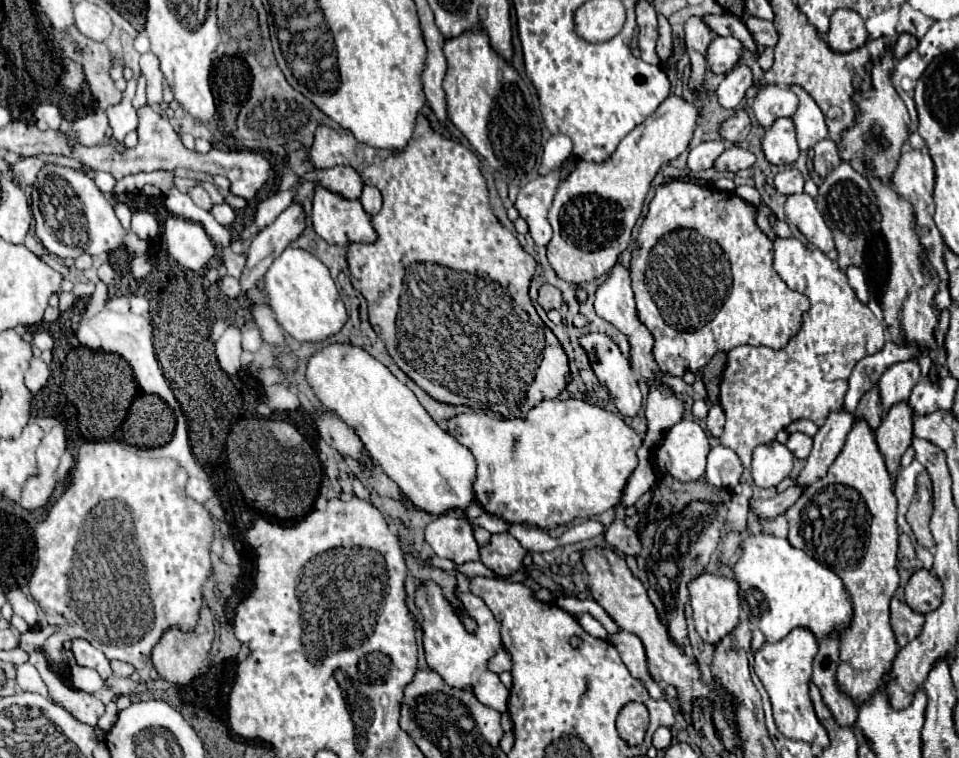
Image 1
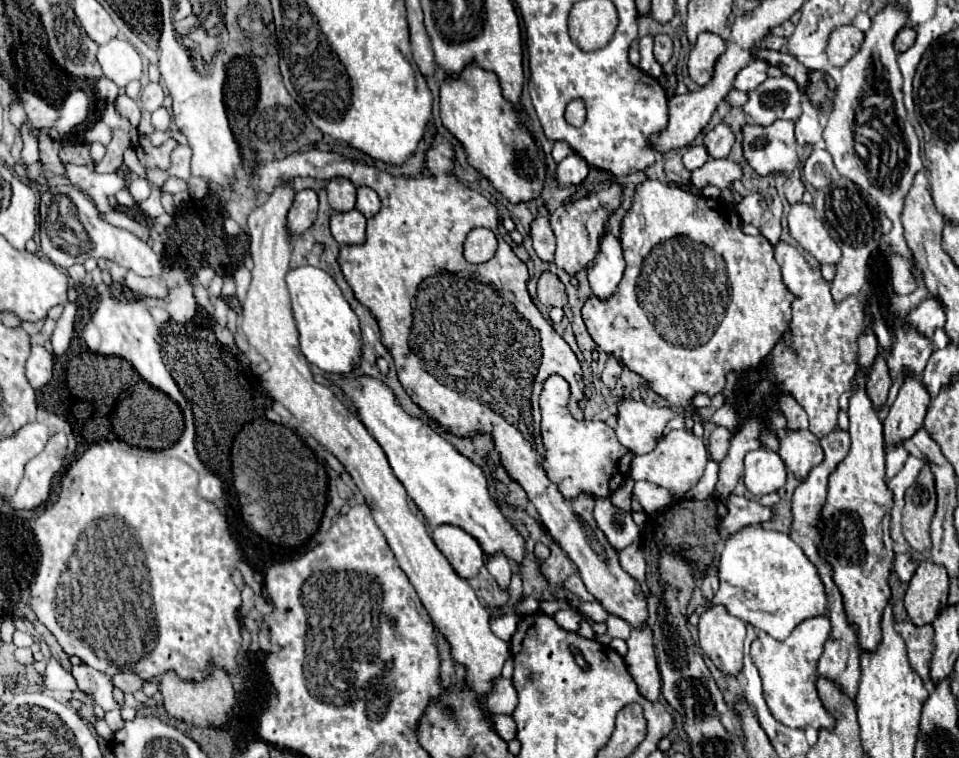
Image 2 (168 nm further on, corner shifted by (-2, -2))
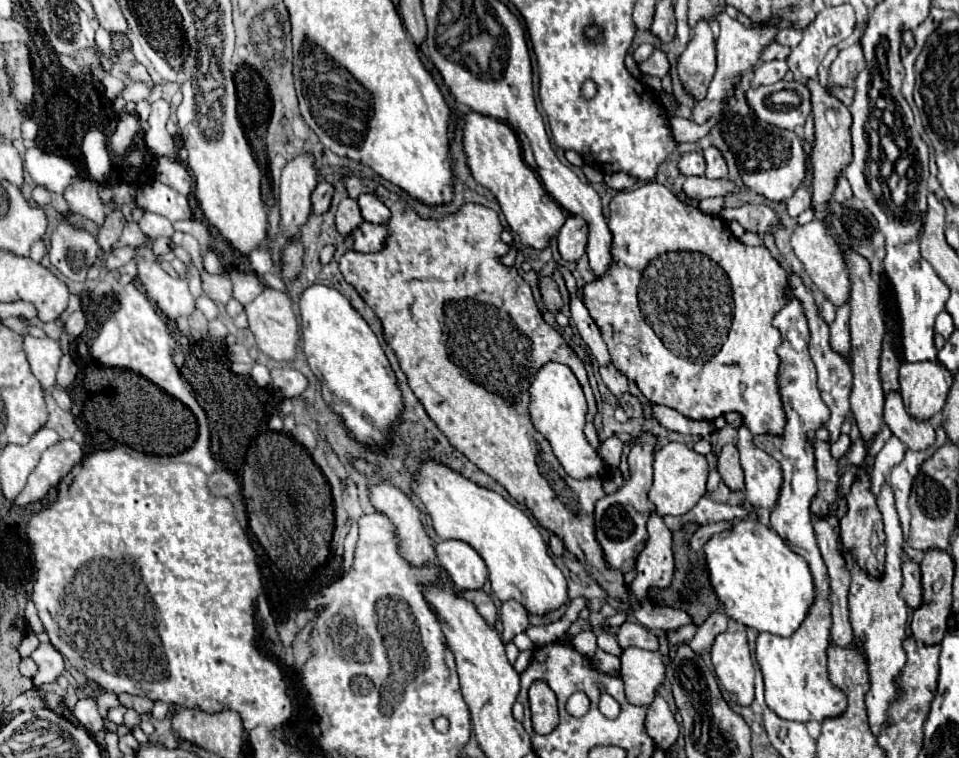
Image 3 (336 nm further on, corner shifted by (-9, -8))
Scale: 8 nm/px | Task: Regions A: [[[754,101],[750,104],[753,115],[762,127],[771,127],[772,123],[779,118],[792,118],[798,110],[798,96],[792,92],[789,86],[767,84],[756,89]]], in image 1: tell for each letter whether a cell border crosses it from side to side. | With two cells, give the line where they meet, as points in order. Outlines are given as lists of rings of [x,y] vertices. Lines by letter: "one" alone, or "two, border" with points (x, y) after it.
A: one

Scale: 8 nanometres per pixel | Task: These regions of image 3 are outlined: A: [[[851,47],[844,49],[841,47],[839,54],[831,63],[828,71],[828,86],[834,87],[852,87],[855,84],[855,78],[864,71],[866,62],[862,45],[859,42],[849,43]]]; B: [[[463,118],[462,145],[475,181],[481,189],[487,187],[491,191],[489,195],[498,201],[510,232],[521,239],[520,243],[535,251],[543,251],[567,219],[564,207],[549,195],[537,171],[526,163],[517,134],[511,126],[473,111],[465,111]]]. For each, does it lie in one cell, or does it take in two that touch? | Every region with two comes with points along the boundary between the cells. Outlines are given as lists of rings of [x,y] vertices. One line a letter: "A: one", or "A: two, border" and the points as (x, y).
A: one
B: one

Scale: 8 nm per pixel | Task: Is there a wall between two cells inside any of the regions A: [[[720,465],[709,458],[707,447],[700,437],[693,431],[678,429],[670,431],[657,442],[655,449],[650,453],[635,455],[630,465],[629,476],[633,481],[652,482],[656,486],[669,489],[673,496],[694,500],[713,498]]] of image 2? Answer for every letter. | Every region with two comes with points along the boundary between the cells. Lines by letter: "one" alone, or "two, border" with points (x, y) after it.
A: two, border (709, 458), (699, 479), (683, 496)

